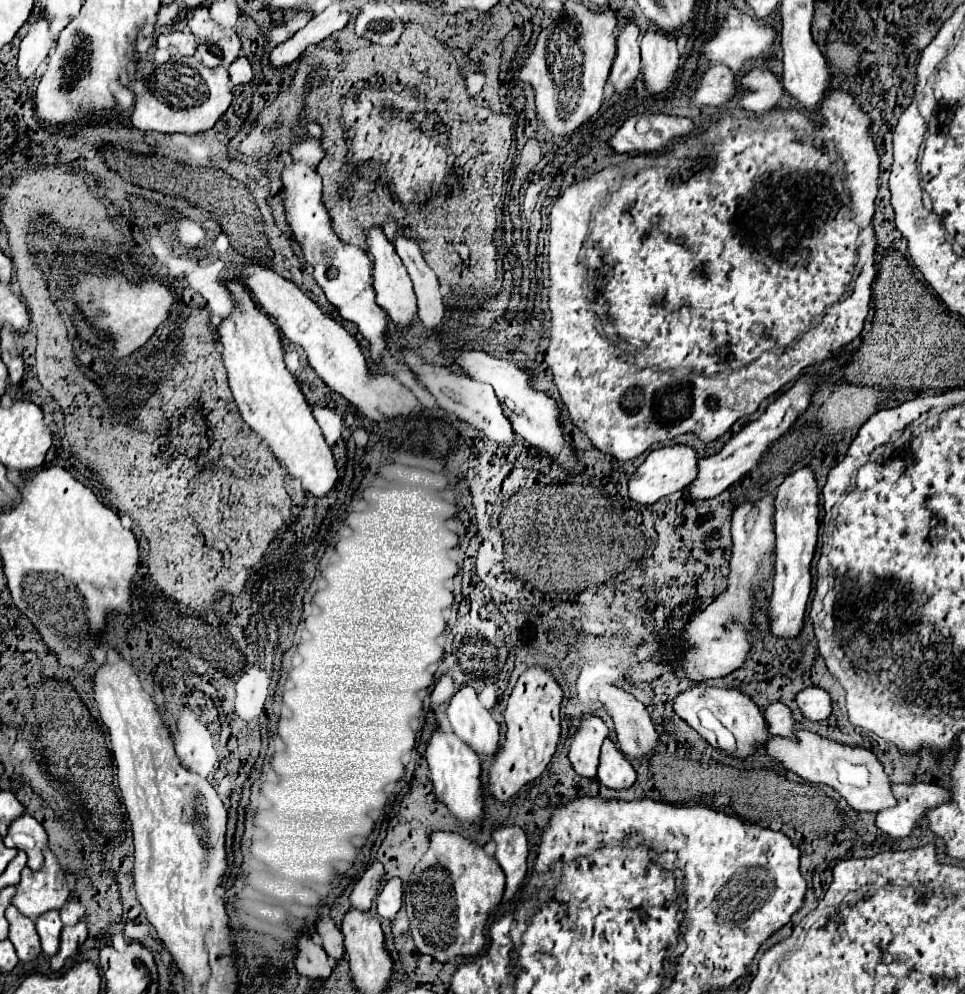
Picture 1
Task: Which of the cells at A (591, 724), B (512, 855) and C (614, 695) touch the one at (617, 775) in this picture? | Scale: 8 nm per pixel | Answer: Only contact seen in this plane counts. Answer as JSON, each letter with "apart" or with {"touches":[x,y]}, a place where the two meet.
{"A":{"touches":[599,758]},"B":"apart","C":{"touches":[622,752]}}

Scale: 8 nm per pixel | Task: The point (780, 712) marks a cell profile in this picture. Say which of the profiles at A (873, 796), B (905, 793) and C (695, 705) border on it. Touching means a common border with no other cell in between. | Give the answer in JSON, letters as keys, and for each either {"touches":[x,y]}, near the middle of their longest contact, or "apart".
{"A":{"touches":[785,736]},"B":"apart","C":{"touches":[766,723]}}

